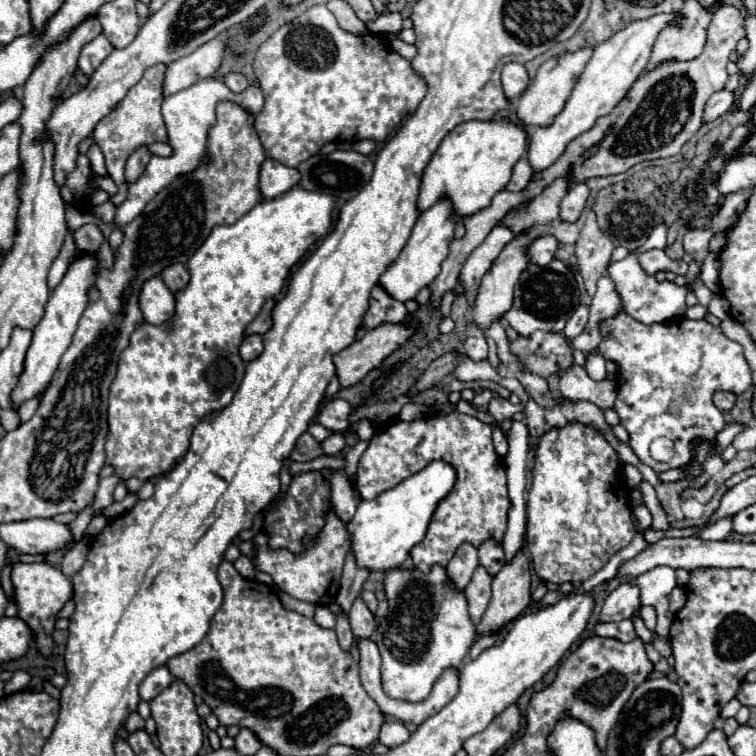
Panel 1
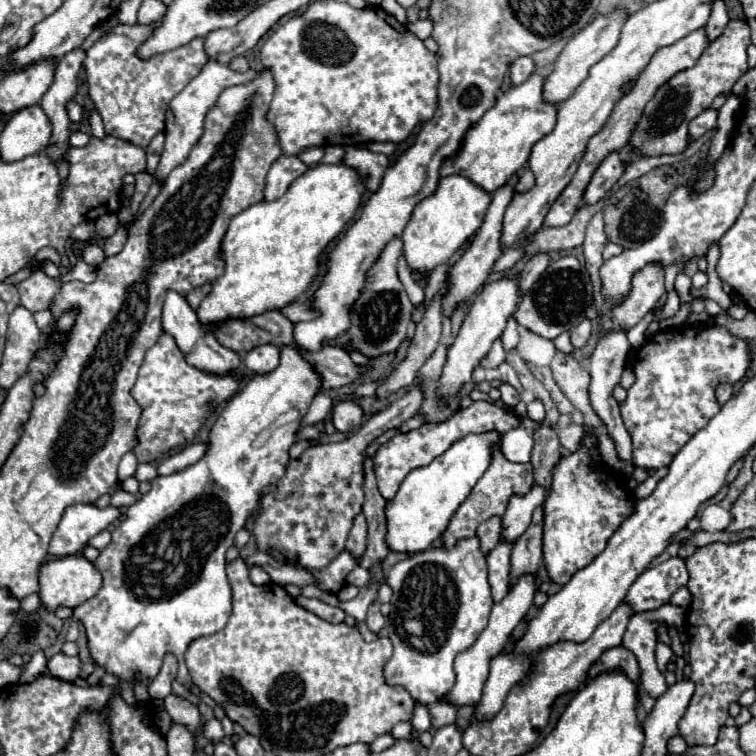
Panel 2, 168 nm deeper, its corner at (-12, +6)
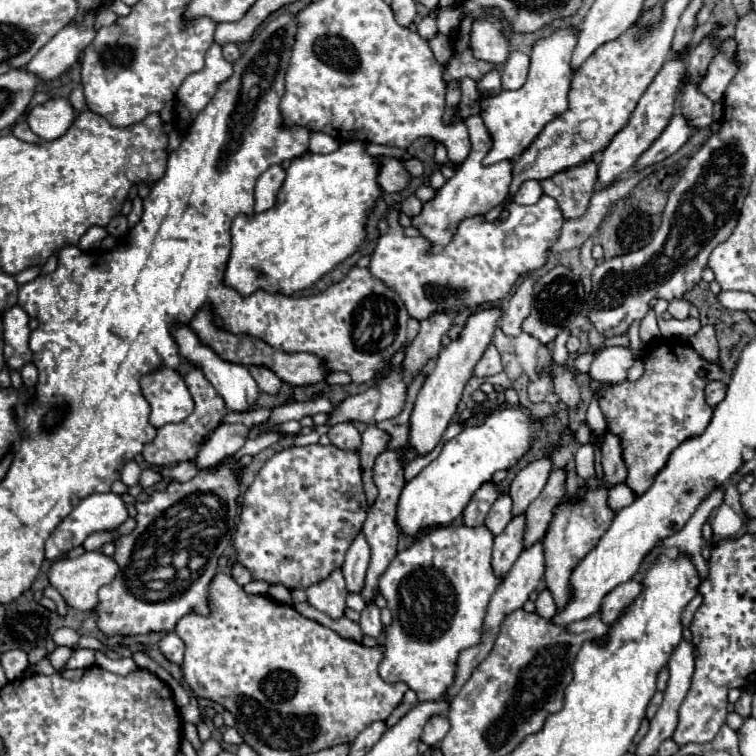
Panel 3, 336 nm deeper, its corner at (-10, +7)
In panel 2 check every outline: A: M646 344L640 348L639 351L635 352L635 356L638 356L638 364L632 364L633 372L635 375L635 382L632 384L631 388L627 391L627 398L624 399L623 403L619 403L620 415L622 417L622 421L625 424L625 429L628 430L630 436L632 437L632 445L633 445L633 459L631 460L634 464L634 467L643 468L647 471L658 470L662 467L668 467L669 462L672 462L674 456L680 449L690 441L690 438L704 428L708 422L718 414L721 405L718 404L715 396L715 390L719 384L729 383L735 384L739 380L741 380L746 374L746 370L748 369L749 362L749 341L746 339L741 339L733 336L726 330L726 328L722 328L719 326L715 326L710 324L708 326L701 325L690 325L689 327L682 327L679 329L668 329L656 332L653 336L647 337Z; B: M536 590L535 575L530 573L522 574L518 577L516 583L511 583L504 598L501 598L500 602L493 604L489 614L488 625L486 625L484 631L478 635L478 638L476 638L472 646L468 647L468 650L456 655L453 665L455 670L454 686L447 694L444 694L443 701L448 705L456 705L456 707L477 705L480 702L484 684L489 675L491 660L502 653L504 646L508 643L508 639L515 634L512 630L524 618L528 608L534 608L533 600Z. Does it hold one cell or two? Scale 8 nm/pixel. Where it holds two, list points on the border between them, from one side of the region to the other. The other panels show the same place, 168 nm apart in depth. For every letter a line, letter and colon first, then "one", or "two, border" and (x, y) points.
A: one
B: one

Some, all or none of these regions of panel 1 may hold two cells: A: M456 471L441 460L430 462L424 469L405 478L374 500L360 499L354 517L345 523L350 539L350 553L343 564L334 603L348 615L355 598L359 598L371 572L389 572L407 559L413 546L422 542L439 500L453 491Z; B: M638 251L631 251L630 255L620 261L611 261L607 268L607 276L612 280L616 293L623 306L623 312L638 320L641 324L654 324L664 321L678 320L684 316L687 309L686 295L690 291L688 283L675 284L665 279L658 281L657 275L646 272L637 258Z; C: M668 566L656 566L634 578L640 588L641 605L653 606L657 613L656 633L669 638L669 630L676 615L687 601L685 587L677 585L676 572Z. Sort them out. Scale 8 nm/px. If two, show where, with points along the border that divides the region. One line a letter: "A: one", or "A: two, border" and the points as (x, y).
A: two, border (350, 551), (355, 563), (370, 572)
B: one
C: two, border (677, 585), (669, 594), (668, 599), (668, 608), (674, 614)

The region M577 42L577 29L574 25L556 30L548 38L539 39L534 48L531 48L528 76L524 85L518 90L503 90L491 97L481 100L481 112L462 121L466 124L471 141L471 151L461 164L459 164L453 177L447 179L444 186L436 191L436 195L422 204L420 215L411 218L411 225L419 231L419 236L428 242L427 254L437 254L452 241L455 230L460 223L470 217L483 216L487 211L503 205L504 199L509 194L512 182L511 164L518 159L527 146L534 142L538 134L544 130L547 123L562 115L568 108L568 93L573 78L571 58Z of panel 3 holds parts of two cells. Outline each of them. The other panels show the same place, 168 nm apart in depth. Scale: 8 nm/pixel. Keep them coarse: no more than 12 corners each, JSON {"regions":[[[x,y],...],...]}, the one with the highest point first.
{"regions":[[[574,25],[539,39],[524,85],[481,100],[483,165],[515,161],[566,111]],[[481,115],[466,124],[471,151],[411,225],[437,254],[460,223],[503,205],[510,161],[483,165]]]}

